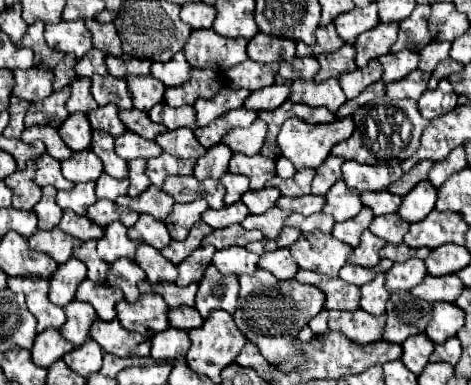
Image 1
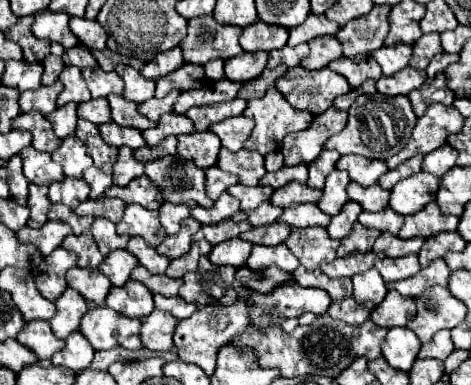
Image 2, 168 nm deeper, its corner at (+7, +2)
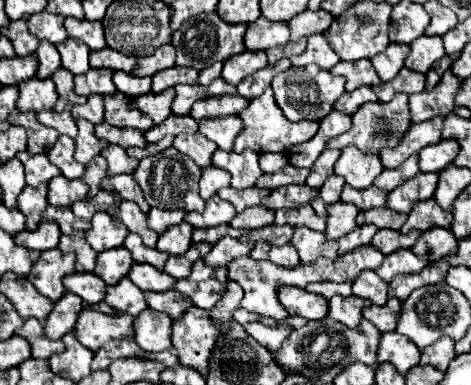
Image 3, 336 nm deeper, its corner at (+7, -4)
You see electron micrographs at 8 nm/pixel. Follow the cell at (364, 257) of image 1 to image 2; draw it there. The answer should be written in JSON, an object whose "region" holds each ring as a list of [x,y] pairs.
{"region":[[[356,224],[352,228],[352,234],[348,238],[342,240],[340,248],[338,248],[338,256],[348,256],[348,254],[368,254],[372,252],[372,244],[374,240],[378,238],[378,230],[372,230],[372,228],[364,228],[362,224]]]}

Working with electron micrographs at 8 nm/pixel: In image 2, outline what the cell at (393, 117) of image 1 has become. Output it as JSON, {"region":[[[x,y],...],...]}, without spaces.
{"region":[[[380,92],[370,94],[370,96],[360,96],[356,98],[356,102],[350,106],[350,116],[348,116],[348,124],[340,134],[334,134],[332,138],[326,140],[324,148],[328,150],[336,150],[340,154],[358,154],[364,158],[372,158],[372,160],[386,160],[394,154],[398,154],[410,134],[412,128],[416,126],[416,114],[412,110],[412,104],[406,96],[384,96]]]}

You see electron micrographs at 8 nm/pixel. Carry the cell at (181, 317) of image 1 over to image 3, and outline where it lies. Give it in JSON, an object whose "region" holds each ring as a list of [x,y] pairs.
{"region":[[[176,290],[144,292],[144,298],[146,298],[148,308],[168,314],[172,320],[178,320],[192,306],[192,300],[188,300],[186,296],[180,296],[180,292]]]}

